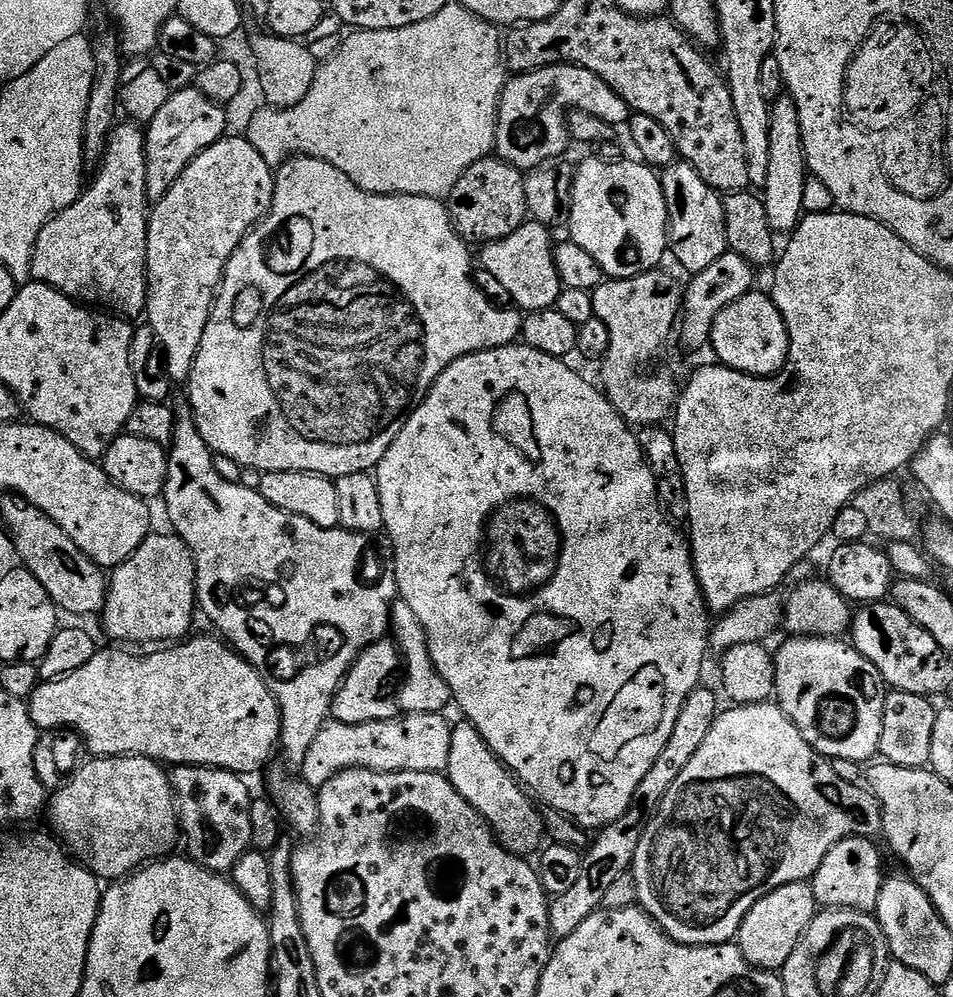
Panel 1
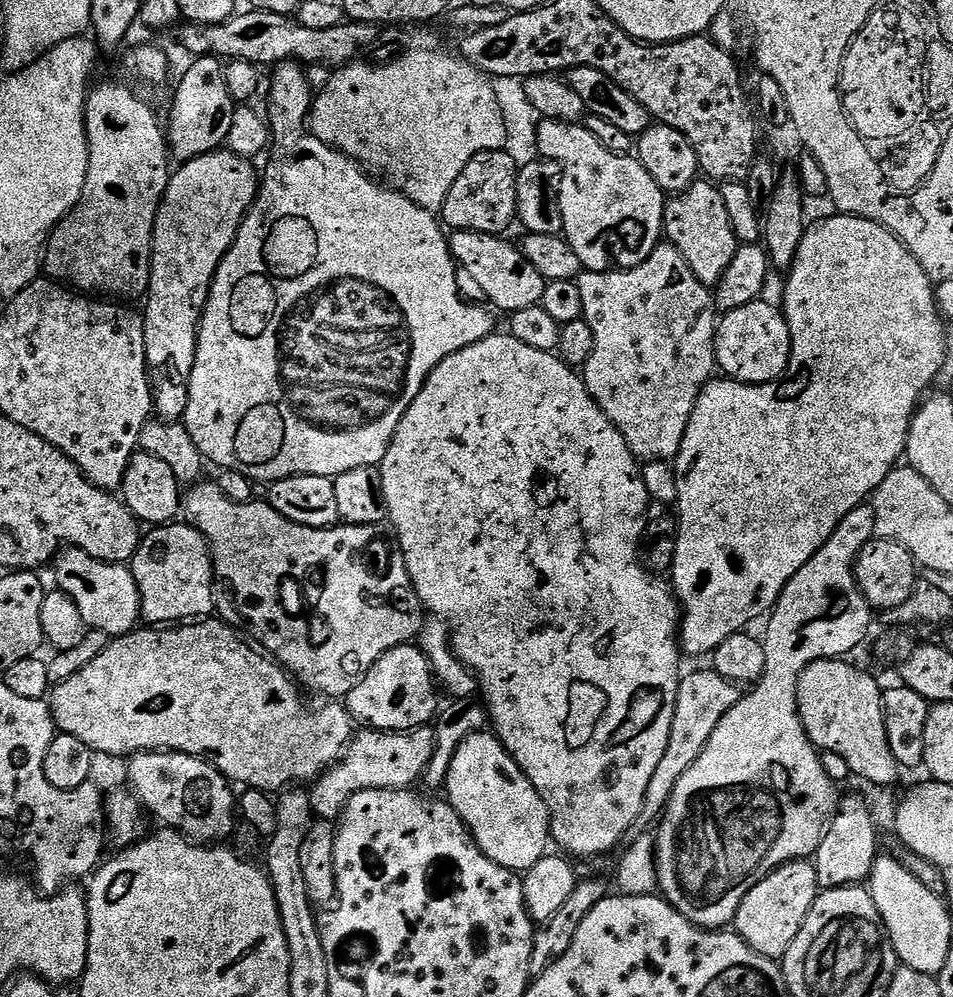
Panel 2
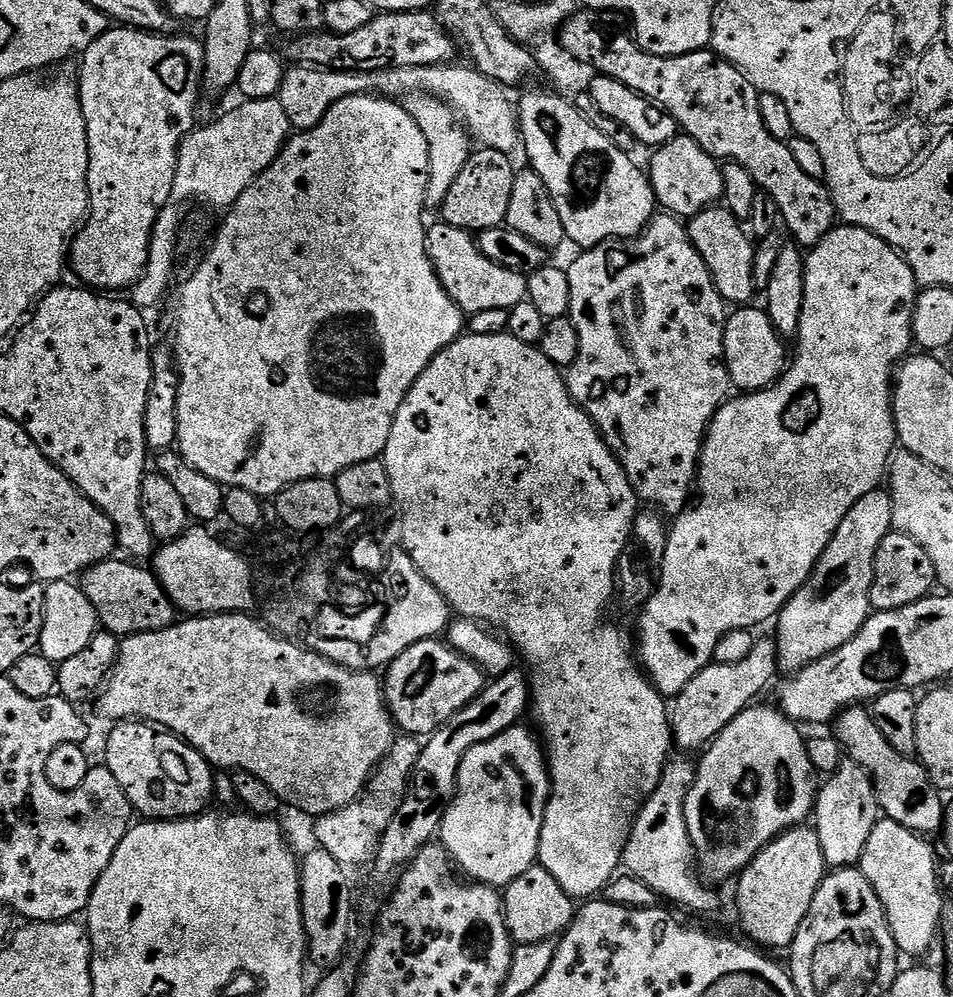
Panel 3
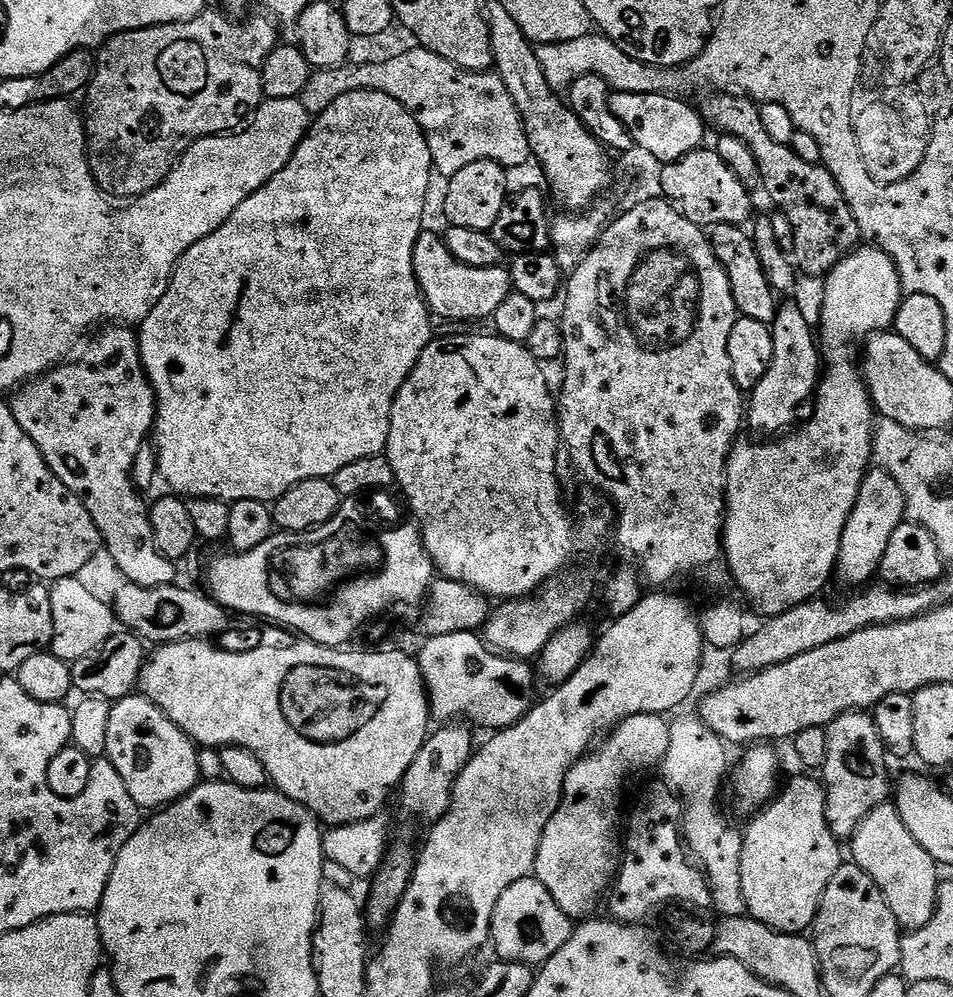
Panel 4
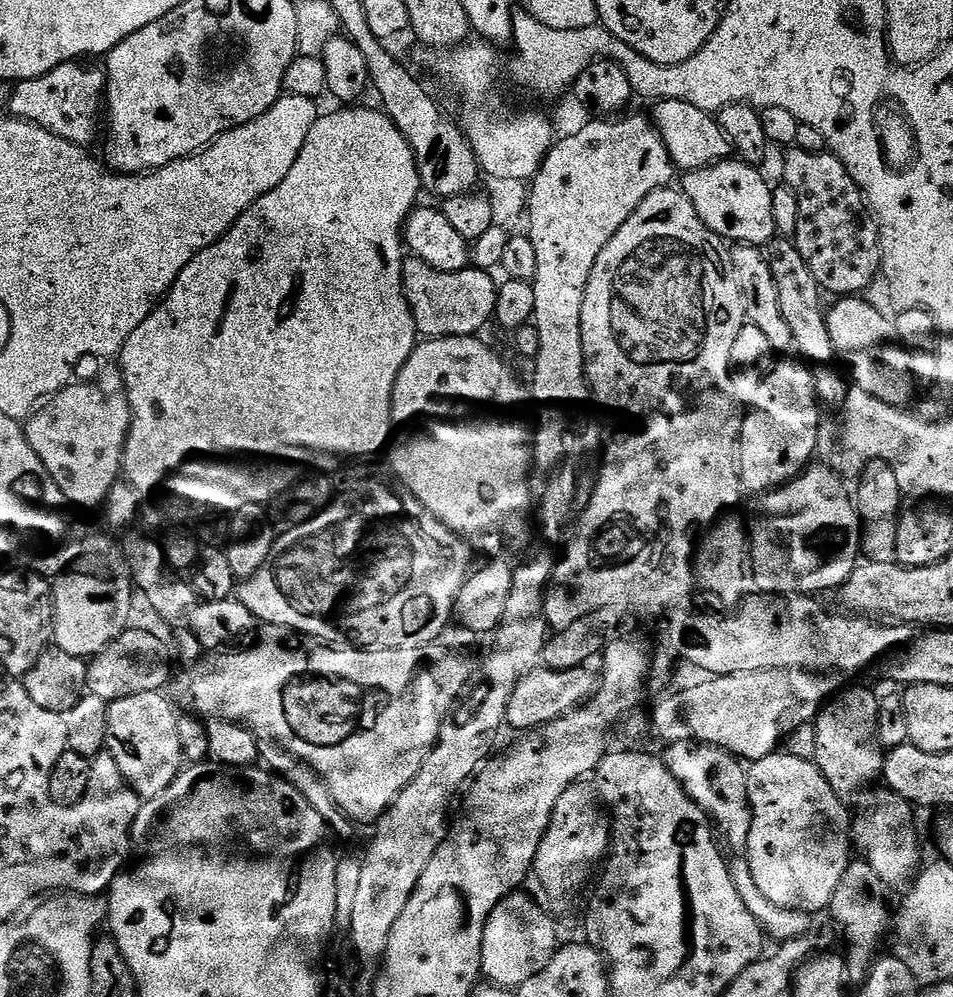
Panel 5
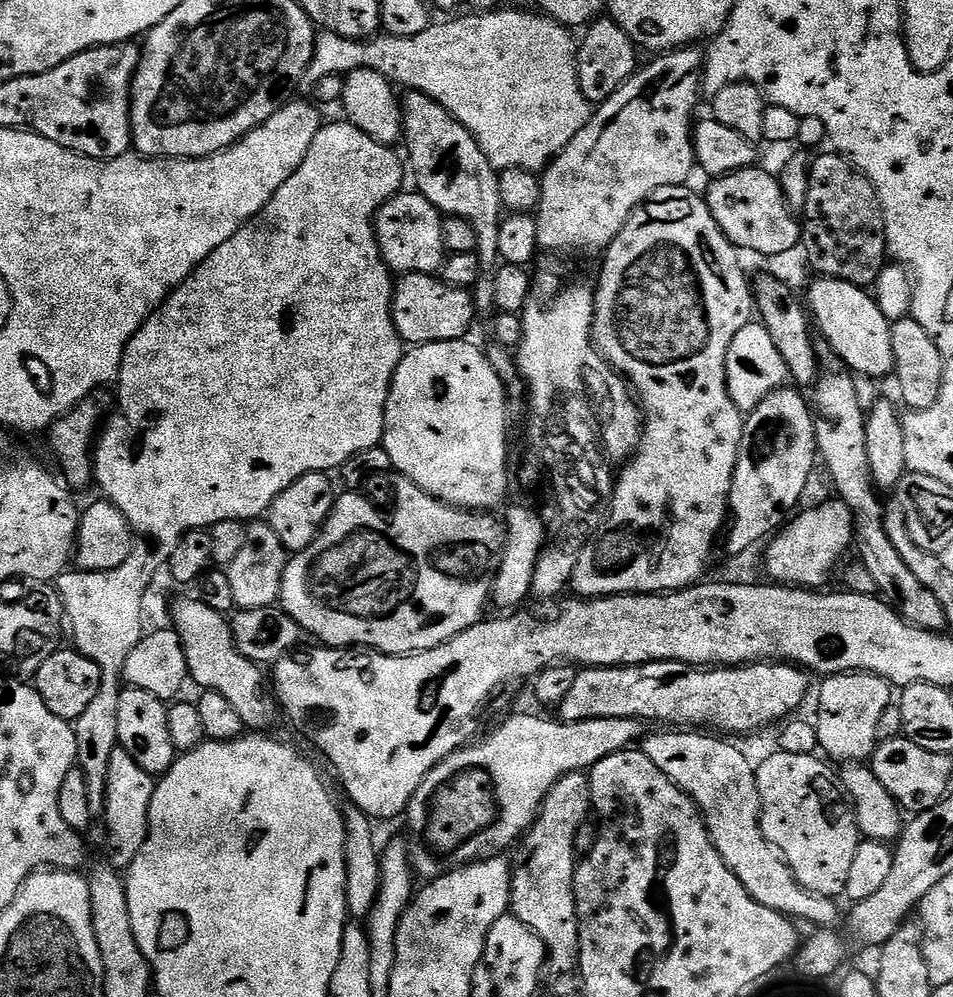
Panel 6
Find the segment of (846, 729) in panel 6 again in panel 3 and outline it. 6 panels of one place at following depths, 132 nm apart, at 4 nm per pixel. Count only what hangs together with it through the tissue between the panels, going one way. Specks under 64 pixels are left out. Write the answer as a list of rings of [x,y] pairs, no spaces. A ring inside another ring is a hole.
[[[845,759],[844,763],[838,766],[835,774],[827,777],[823,783],[816,798],[814,827],[818,834],[818,842],[822,842],[825,865],[832,870],[859,865],[862,850],[866,850],[866,842],[870,838],[870,830],[874,830],[874,826],[882,819],[880,798],[876,786],[868,771],[861,764],[855,764],[850,759]]]

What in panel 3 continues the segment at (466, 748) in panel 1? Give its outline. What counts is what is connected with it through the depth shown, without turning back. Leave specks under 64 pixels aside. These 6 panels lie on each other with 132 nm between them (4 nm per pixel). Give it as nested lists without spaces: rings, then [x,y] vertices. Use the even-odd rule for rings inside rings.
[[[524,727],[508,728],[502,734],[474,746],[466,754],[466,758],[462,758],[456,793],[438,837],[439,843],[443,844],[451,856],[453,865],[469,881],[486,884],[497,890],[511,884],[514,878],[526,874],[526,870],[530,870],[537,863],[544,814],[548,810],[550,781],[546,752],[537,733],[531,727]]]

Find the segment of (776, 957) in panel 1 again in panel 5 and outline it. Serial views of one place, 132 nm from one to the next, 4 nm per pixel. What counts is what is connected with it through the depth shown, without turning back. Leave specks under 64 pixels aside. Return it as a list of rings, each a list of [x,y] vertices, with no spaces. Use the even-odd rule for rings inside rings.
[[[777,750],[771,752],[766,758],[751,761],[747,769],[748,774],[748,801],[752,807],[752,825],[748,835],[748,846],[746,849],[746,859],[750,866],[750,874],[754,874],[754,883],[757,884],[758,890],[770,898],[770,902],[782,906],[786,910],[798,910],[799,912],[823,912],[831,905],[834,898],[834,890],[838,890],[838,882],[842,882],[842,874],[846,874],[850,861],[854,856],[854,845],[852,843],[852,822],[853,817],[848,816],[848,808],[845,801],[826,782],[822,770],[811,760],[794,758],[786,750]]]

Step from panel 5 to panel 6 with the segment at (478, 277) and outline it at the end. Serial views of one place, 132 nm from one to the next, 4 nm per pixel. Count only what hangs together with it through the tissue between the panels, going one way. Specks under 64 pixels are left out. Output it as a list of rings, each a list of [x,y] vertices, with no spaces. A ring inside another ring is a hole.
[[[409,272],[395,281],[392,293],[392,321],[405,345],[419,346],[434,342],[464,340],[467,332],[472,328],[472,319],[477,319],[477,316],[471,291],[450,286],[435,275],[427,272]]]

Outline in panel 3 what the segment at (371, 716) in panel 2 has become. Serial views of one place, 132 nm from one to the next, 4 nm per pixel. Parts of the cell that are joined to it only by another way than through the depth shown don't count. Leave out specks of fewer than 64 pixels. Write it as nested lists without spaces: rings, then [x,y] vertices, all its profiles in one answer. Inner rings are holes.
[[[437,638],[418,642],[410,646],[410,650],[398,654],[398,658],[387,665],[382,683],[384,700],[397,729],[409,736],[427,738],[443,724],[450,722],[458,710],[478,698],[486,677],[478,665],[470,662],[470,658],[458,654],[451,644]]]

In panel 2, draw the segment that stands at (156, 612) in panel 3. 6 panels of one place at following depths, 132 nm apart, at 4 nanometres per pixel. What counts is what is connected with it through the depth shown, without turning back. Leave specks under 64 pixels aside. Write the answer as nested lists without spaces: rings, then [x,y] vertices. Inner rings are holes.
[[[64,546],[54,557],[55,568],[55,587],[59,591],[66,593],[74,602],[74,606],[78,606],[78,614],[82,614],[82,622],[91,631],[104,632],[109,638],[124,636],[128,632],[137,631],[142,620],[140,615],[140,595],[138,594],[138,582],[134,582],[131,567],[123,564],[107,564],[90,554],[86,554],[81,548]]]

